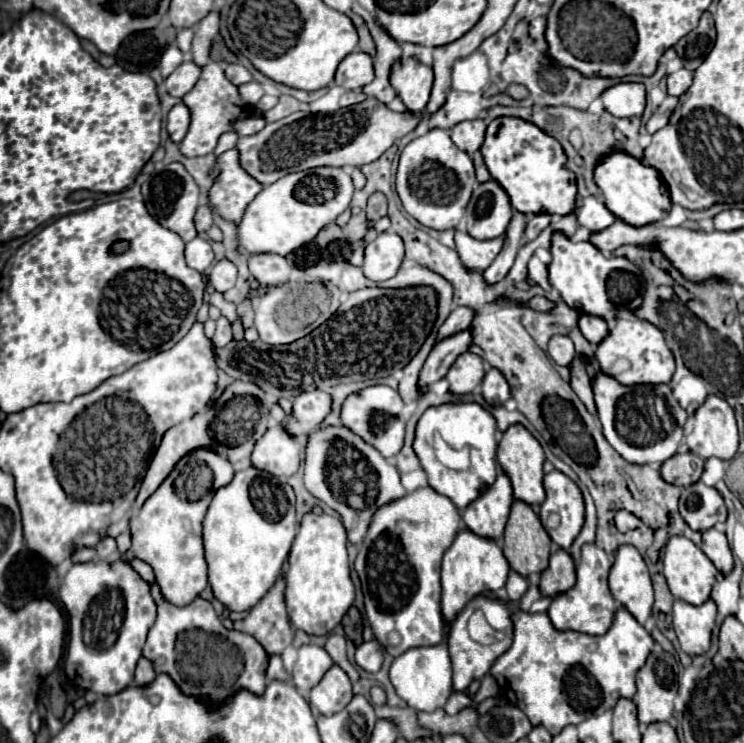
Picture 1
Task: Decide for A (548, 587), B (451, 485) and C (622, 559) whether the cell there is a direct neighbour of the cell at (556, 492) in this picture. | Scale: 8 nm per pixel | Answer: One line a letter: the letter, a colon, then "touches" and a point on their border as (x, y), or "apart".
A: touches (561, 548)
B: apart
C: apart

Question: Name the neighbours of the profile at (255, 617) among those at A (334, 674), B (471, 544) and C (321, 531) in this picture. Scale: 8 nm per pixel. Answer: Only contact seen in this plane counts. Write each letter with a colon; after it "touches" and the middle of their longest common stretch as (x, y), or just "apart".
A: apart
B: apart
C: touches (285, 603)

